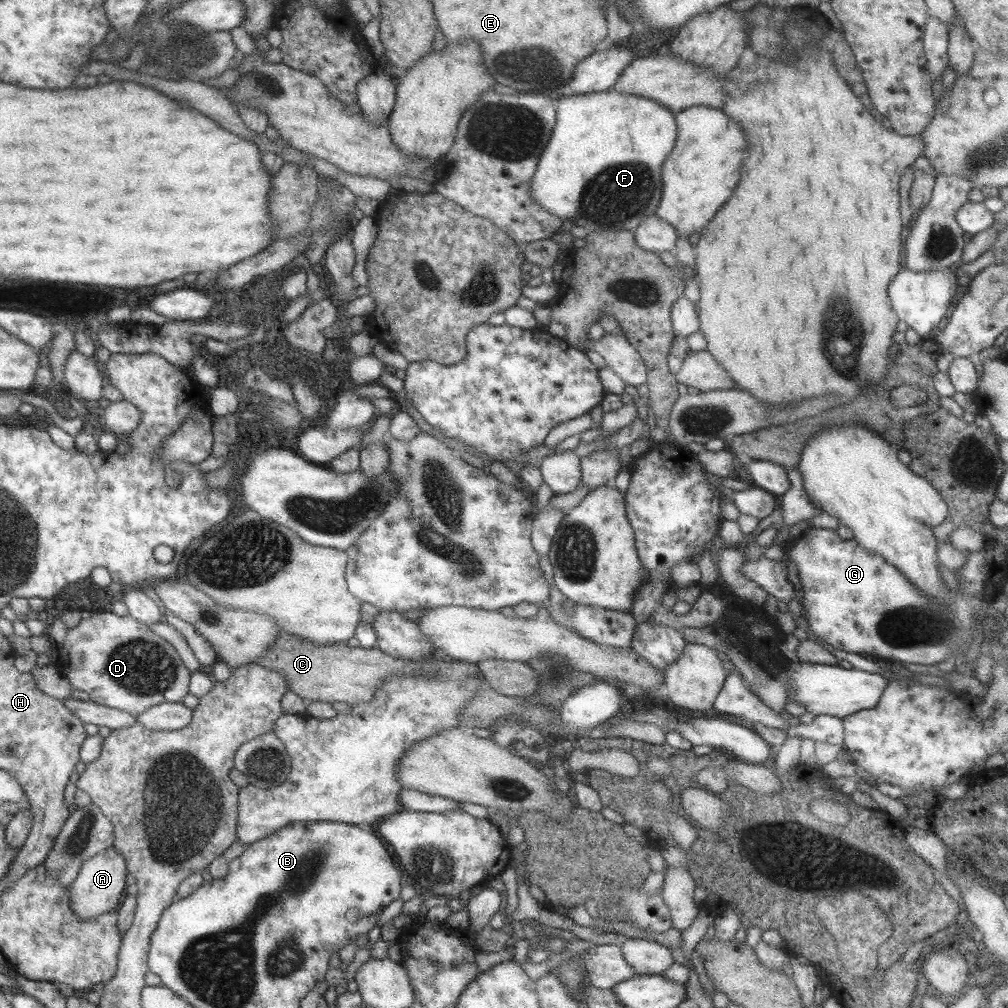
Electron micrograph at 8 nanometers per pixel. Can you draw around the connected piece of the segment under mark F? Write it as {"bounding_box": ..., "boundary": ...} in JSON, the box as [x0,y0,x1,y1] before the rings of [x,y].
{"bounding_box":[528,88,677,233],"boundary":[[[613,88],[603,92],[591,92],[585,94],[567,94],[554,99],[556,107],[556,121],[552,128],[549,140],[543,147],[541,154],[536,162],[534,173],[529,179],[528,194],[541,208],[549,214],[560,218],[561,220],[571,220],[575,226],[581,226],[586,233],[603,232],[605,230],[625,230],[633,231],[634,228],[646,217],[654,214],[654,210],[659,204],[661,198],[661,165],[667,155],[671,152],[675,139],[677,138],[677,129],[674,121],[674,113],[641,96],[625,95],[615,91]]]}

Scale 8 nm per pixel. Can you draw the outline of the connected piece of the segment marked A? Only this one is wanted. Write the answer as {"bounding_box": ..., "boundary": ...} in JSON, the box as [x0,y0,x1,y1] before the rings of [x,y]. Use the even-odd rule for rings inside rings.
{"bounding_box":[69,847,128,920],"boundary":[[[112,847],[95,854],[84,860],[79,867],[75,880],[69,885],[69,907],[80,920],[93,919],[101,914],[116,910],[122,897],[121,892],[125,888],[125,874],[128,870],[125,859],[121,853]]]}

